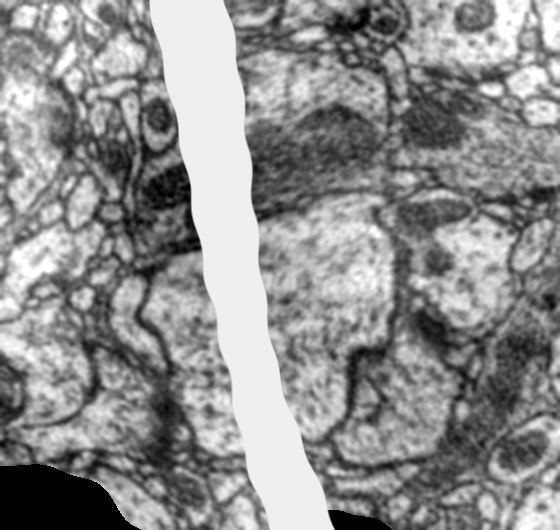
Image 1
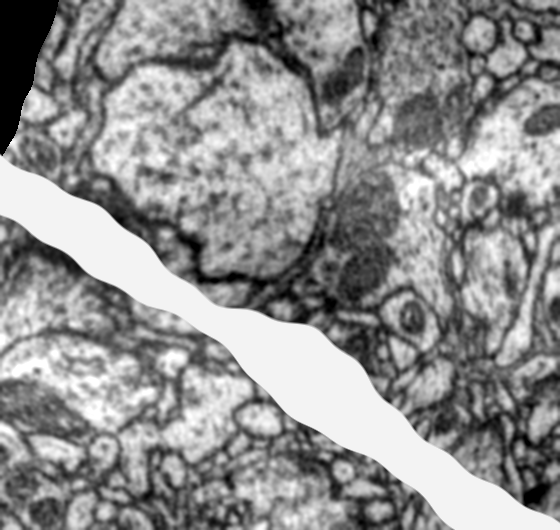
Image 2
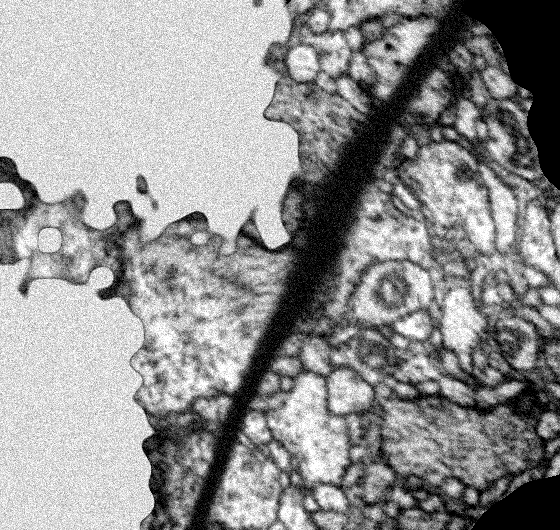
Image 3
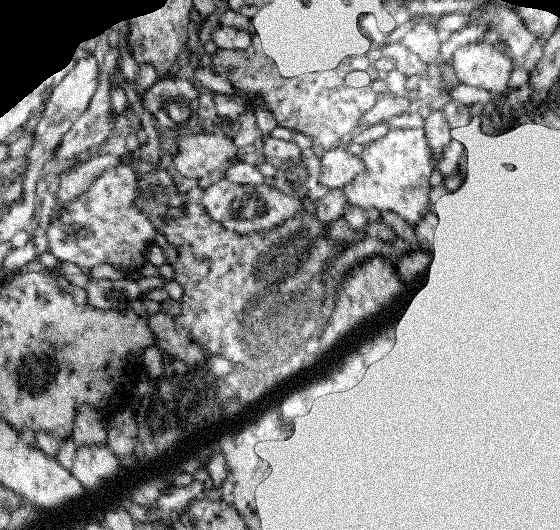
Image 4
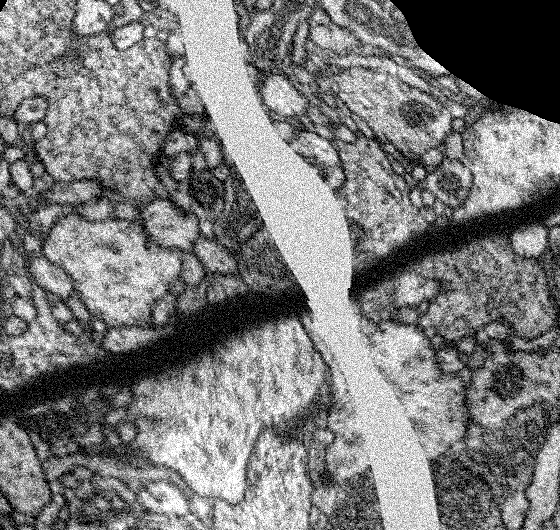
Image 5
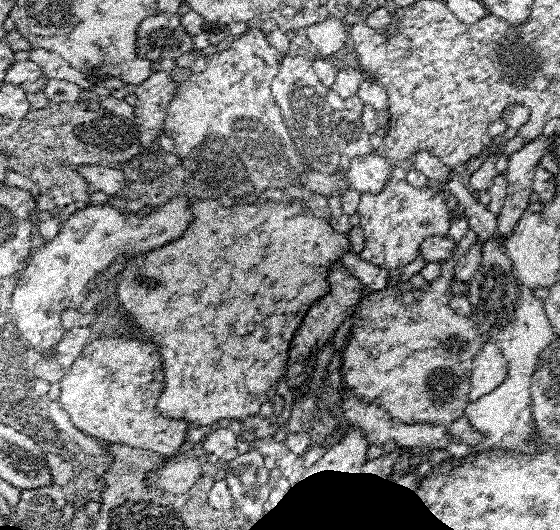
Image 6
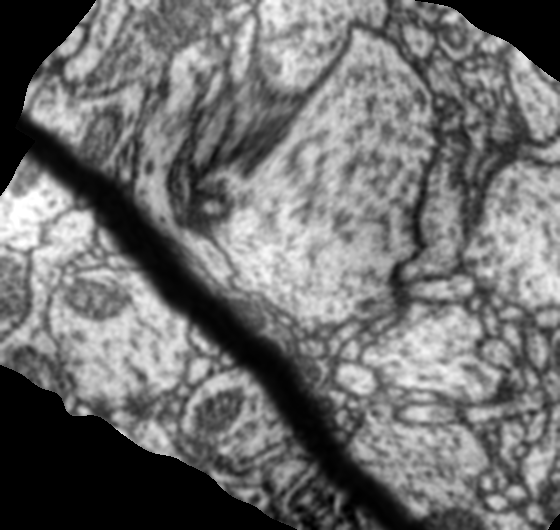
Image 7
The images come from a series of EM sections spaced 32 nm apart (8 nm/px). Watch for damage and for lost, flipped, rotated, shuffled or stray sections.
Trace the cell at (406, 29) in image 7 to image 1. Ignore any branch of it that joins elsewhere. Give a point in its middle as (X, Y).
(223, 486)

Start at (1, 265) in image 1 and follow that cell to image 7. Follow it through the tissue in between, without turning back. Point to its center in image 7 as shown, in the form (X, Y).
(497, 351)

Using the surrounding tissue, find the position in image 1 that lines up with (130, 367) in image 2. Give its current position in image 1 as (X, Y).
(69, 328)

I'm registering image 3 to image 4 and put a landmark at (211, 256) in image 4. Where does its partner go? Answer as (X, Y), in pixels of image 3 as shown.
(376, 223)

